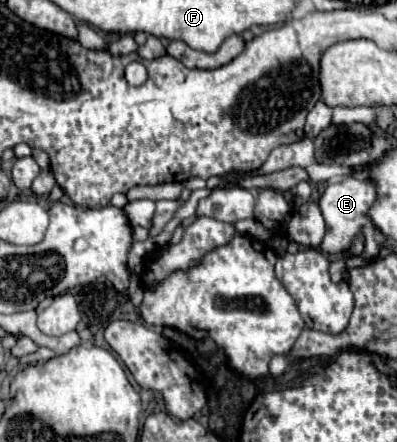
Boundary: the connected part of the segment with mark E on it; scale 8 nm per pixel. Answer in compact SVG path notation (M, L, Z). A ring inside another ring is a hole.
M351 175L351 177L345 177L341 183L327 185L327 189L323 191L323 195L319 199L319 207L321 207L321 213L323 213L325 223L327 223L327 233L325 233L325 239L321 243L321 251L325 251L327 255L343 253L343 251L347 251L351 247L351 243L357 237L357 233L363 233L365 235L365 251L359 257L347 259L349 269L365 265L373 257L377 257L379 245L375 243L375 237L373 237L377 233L377 229L373 227L373 223L367 217L367 209L373 203L375 203L375 183L371 179L367 179L367 177Z

